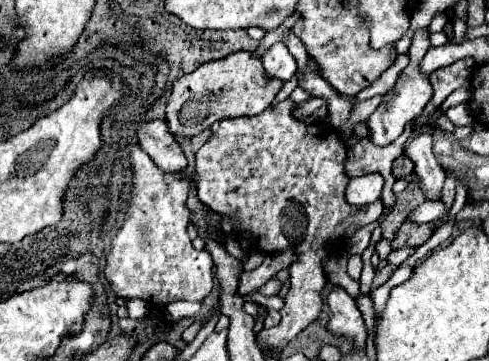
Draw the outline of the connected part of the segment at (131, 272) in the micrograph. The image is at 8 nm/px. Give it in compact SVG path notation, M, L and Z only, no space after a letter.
M133 145L129 163L133 171L129 207L125 211L123 227L113 237L105 257L105 279L113 293L127 301L139 297L157 307L165 307L179 299L203 301L213 287L213 259L207 251L193 249L187 235L187 177L163 173L139 145Z

